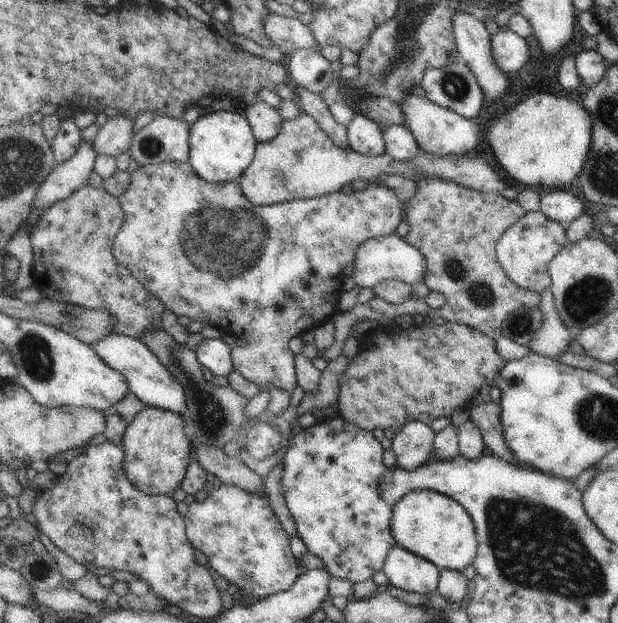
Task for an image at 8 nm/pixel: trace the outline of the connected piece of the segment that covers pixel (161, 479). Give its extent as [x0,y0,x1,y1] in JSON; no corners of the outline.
[124,407,193,495]

